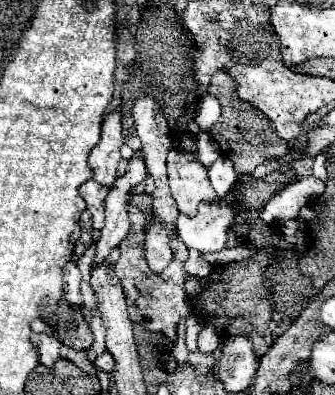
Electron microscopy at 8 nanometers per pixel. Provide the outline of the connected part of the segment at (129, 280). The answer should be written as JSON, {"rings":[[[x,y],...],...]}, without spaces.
{"rings":[[[129,205],[128,215],[131,219],[131,231],[127,237],[121,241],[119,251],[121,257],[115,265],[115,275],[119,277],[121,285],[123,285],[123,293],[127,297],[127,307],[129,307],[129,317],[133,323],[139,323],[141,327],[145,327],[147,331],[159,331],[163,333],[171,343],[179,341],[179,323],[187,321],[193,313],[191,313],[191,305],[189,305],[189,297],[185,293],[185,271],[183,271],[183,261],[187,259],[187,249],[181,243],[179,235],[173,233],[169,236],[170,245],[179,255],[175,257],[175,261],[161,271],[161,277],[155,275],[147,263],[145,263],[145,253],[143,253],[143,237],[145,237],[145,215],[141,213],[137,207]]]}

